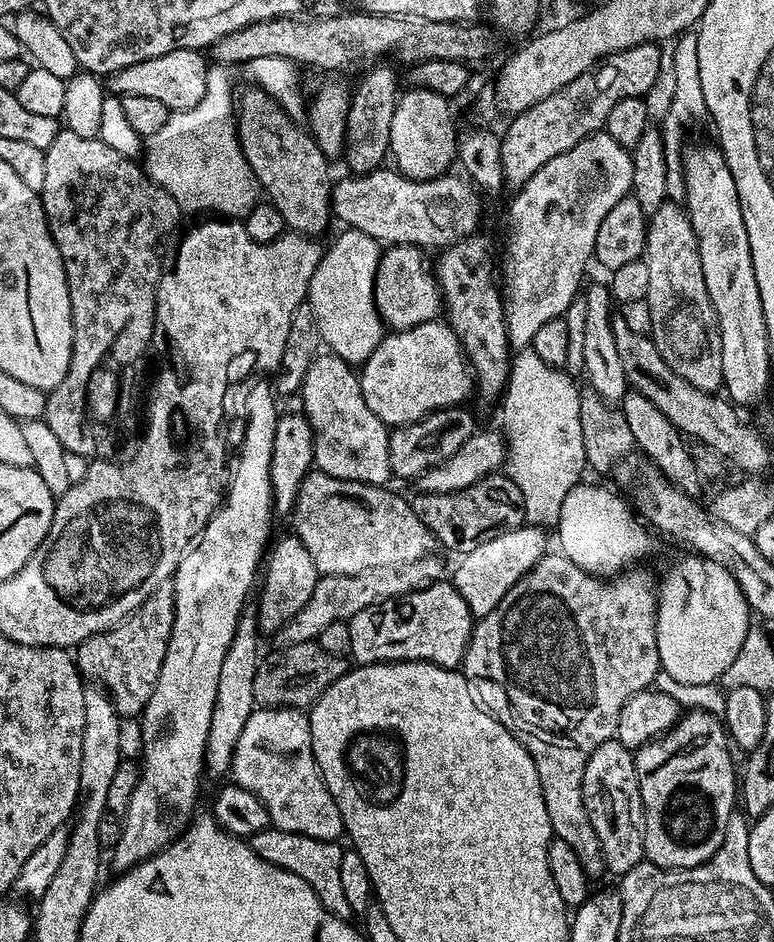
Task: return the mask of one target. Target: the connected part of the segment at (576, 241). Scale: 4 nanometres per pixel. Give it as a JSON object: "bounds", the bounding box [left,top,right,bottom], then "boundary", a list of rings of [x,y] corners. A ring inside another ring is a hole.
{"bounds":[502,130,634,350],"boundary":[[[603,130],[586,137],[570,150],[550,158],[534,178],[530,178],[518,191],[508,208],[508,245],[504,248],[504,272],[502,268],[502,295],[504,298],[504,321],[509,345],[519,350],[531,345],[534,334],[551,320],[559,320],[570,302],[581,291],[580,279],[584,267],[593,259],[598,238],[598,226],[606,214],[624,196],[632,191],[634,166],[632,153],[622,147]]]}

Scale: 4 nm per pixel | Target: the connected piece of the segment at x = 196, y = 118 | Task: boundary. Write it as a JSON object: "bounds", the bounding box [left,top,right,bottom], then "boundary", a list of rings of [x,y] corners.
{"bounds":[142,67,262,218],"boundary":[[[209,67],[206,94],[198,106],[173,112],[158,134],[147,137],[142,151],[142,167],[148,177],[178,202],[181,209],[243,218],[261,199],[262,189],[254,170],[246,162],[236,137],[236,112],[232,76],[227,67]]]}

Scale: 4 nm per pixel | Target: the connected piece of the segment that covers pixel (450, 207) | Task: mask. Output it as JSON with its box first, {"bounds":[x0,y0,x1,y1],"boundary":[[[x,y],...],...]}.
{"bounds":[332,166,481,250],"boundary":[[[381,166],[376,168],[372,172],[366,172],[363,174],[348,174],[345,175],[345,180],[337,179],[332,186],[332,214],[338,221],[341,220],[344,226],[349,229],[356,229],[364,235],[368,235],[370,238],[379,241],[384,246],[415,246],[421,250],[429,250],[428,248],[436,248],[435,250],[443,250],[452,243],[453,240],[463,240],[464,237],[473,235],[477,231],[476,228],[480,224],[480,197],[481,193],[477,191],[475,187],[463,175],[457,174],[445,174],[443,176],[436,176],[432,180],[412,180],[403,172],[397,170],[392,166]]]}

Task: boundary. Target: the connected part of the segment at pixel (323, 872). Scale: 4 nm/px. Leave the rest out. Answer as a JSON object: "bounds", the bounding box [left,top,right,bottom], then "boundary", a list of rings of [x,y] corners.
{"bounds":[250,826,354,921],"boundary":[[[269,826],[266,830],[251,836],[250,843],[254,854],[258,854],[258,858],[262,858],[282,870],[290,870],[290,874],[298,874],[298,878],[302,878],[302,882],[306,882],[310,886],[310,890],[314,890],[314,894],[318,894],[322,906],[326,906],[326,910],[330,910],[330,914],[346,921],[353,919],[354,913],[350,910],[342,890],[341,867],[342,854],[345,849],[337,841],[319,840],[310,838],[306,834],[294,834],[290,830]]]}

